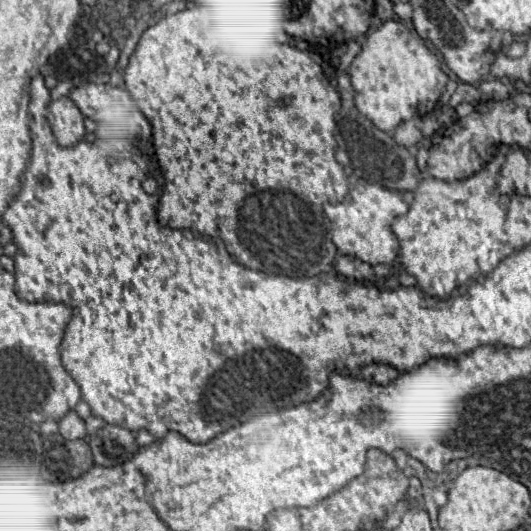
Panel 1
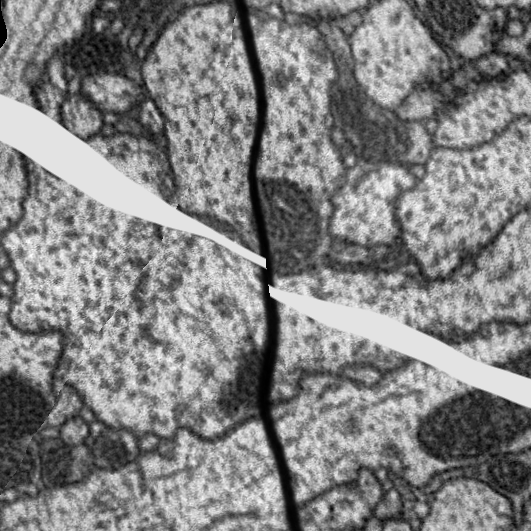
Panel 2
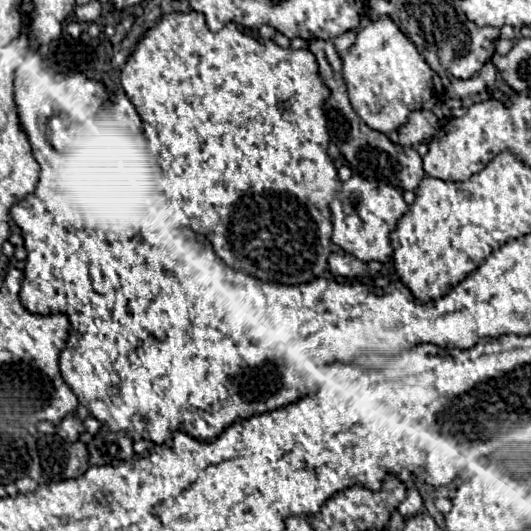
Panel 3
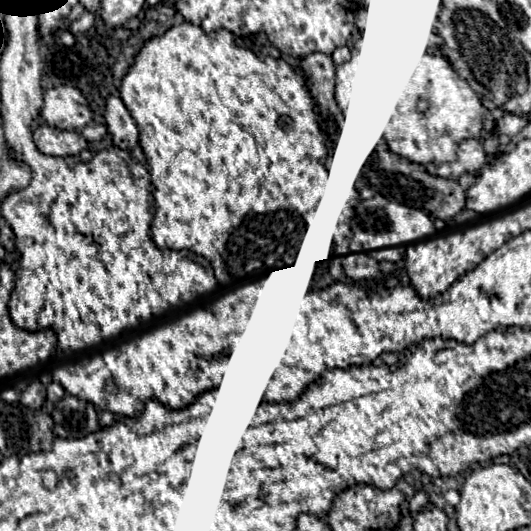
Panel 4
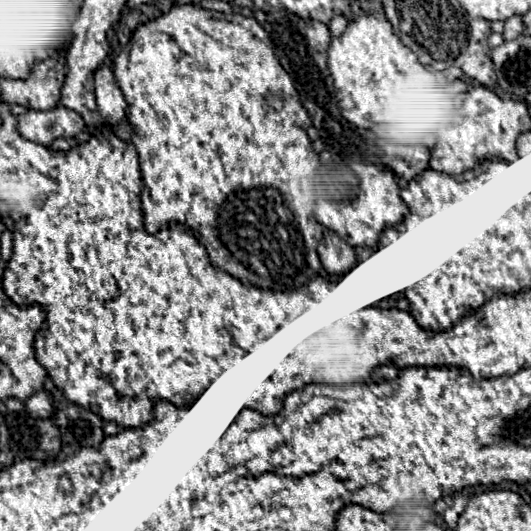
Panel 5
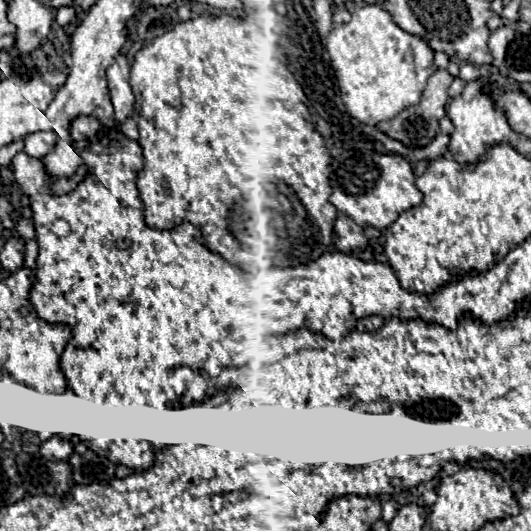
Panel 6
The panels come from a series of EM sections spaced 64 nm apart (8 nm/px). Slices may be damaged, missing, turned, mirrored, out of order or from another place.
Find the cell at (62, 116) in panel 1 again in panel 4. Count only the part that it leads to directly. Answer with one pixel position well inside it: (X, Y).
(51, 141)

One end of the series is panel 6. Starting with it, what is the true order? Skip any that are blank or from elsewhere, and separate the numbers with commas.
6, 5, 4, 3, 2, 1

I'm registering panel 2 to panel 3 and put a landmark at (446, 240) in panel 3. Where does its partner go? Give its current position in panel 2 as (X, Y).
(461, 208)

